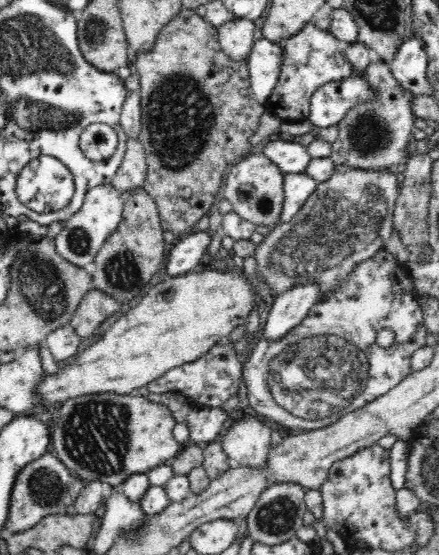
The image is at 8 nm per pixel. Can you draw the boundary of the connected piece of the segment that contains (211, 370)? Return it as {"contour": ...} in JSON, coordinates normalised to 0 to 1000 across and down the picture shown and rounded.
{"contour":[[[519,613],[501,614],[478,625],[474,638],[460,645],[415,656],[412,661],[396,663],[346,690],[337,690],[335,701],[342,708],[355,710],[396,703],[424,714],[446,732],[501,732],[528,708],[542,712],[542,688],[554,674],[554,659],[547,656],[542,641],[528,618]]]}

